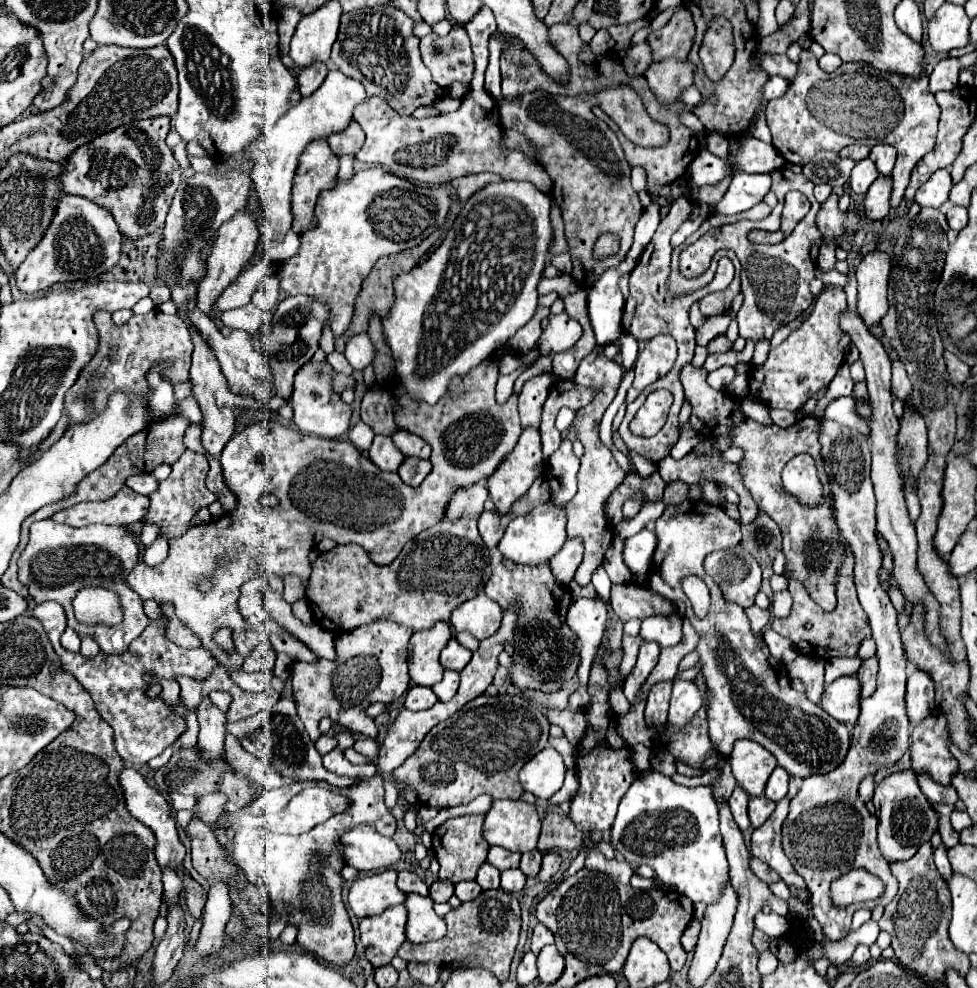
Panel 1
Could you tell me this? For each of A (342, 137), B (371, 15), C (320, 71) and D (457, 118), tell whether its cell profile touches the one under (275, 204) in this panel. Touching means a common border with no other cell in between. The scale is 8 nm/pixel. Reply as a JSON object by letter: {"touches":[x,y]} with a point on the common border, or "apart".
{"A":{"touches":[341,129]},"B":{"touches":[351,77]},"C":{"touches":[321,83]},"D":{"touches":[356,105]}}

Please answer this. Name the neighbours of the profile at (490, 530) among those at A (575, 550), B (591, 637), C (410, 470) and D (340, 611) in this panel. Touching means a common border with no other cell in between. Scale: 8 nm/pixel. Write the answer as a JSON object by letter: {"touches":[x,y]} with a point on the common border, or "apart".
{"A":"apart","B":"apart","C":"apart","D":{"touches":[480,536]}}

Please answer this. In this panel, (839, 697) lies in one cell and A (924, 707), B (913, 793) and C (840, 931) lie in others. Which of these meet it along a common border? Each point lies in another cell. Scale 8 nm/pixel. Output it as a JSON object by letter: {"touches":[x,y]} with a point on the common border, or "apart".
{"A":"apart","B":"apart","C":{"touches":[859,710]}}

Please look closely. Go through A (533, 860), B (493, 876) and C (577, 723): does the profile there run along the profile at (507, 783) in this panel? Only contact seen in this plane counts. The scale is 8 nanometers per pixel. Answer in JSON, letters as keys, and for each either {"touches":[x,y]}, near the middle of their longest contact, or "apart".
{"A":"apart","B":"apart","C":{"touches":[547,717]}}

